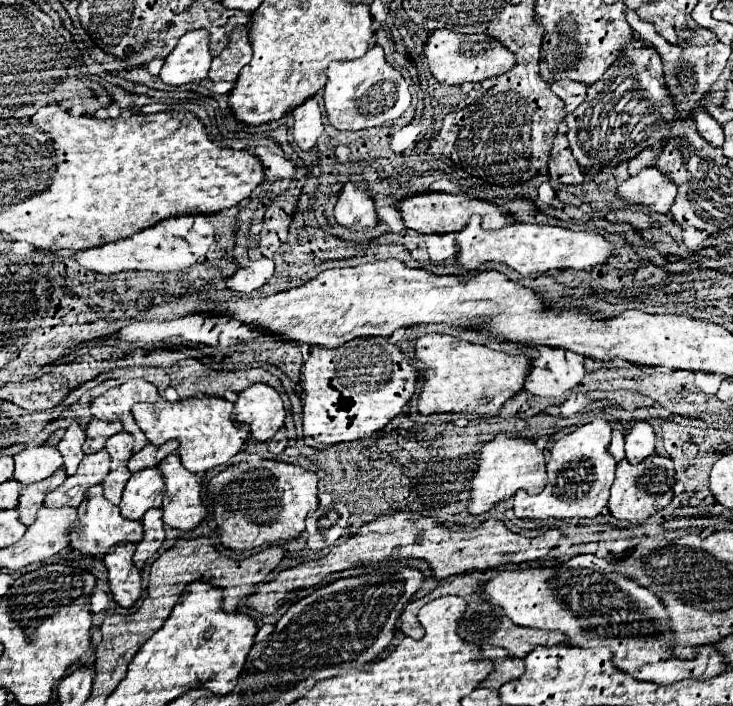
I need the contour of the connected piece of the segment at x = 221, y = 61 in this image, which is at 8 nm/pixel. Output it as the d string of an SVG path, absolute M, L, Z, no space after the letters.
M250 24L236 26L228 38L228 46L222 50L220 56L212 60L210 80L236 80L240 70L250 62L252 46L250 46Z

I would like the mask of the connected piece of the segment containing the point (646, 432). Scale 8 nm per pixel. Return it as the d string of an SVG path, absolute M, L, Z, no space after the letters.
M644 420L634 422L634 426L626 434L626 458L628 458L628 462L638 464L646 456L654 454L654 444L656 444L654 428Z

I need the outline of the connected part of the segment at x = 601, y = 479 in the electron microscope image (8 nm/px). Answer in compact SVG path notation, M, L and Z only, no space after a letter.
M592 420L574 432L556 440L550 450L550 462L546 464L548 484L546 488L530 496L526 490L518 490L514 496L516 518L594 518L608 502L610 486L614 482L616 460L608 452L612 440L612 426L608 420Z

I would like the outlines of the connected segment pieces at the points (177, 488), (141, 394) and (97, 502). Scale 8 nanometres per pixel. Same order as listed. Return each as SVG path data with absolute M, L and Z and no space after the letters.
M178 454L164 458L158 468L166 482L162 520L178 530L194 530L208 514L202 500L202 478L188 472Z
M128 380L116 388L110 388L102 396L98 396L92 402L92 414L98 420L120 420L124 422L124 430L130 432L136 440L134 452L142 450L148 440L140 426L132 418L132 406L136 402L156 402L158 400L158 390L154 384L146 380Z
M96 484L84 496L80 518L76 520L76 526L70 532L70 546L88 556L104 556L108 552L108 548L118 542L140 542L142 534L144 534L142 524L136 520L122 518L120 508L104 498L102 484Z

